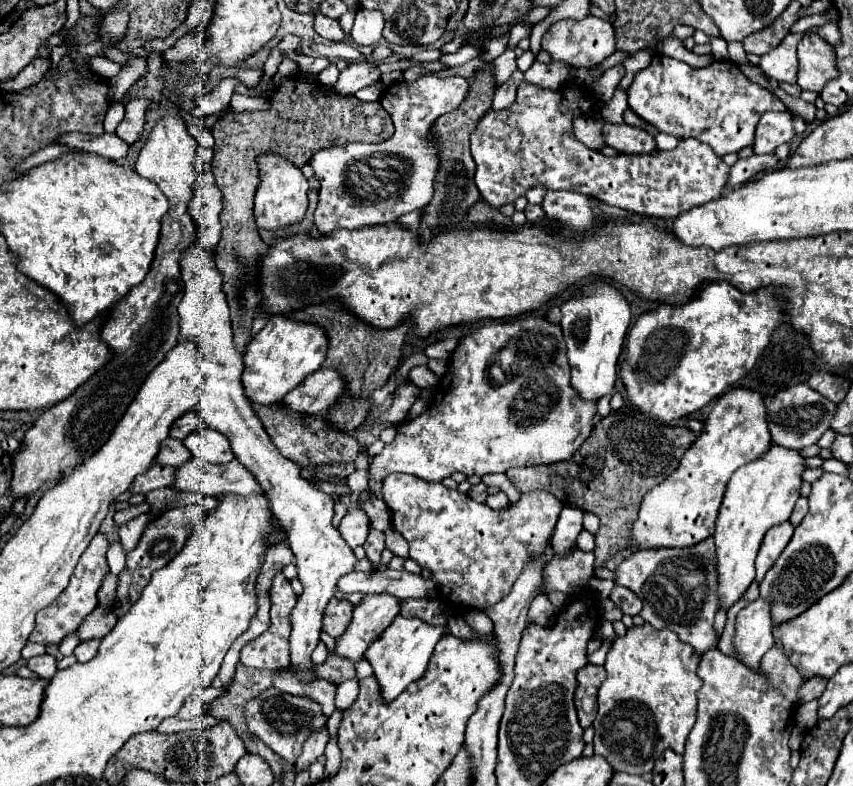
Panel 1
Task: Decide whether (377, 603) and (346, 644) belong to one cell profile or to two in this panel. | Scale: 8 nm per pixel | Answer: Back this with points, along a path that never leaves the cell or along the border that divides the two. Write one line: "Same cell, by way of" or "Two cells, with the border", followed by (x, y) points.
Same cell, by way of (384, 605)

